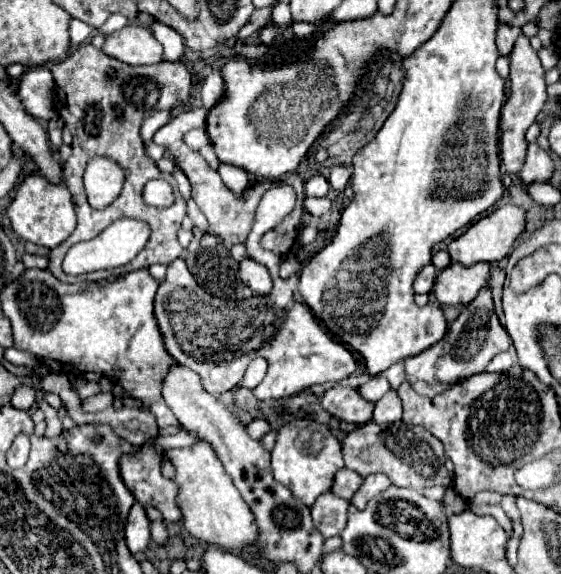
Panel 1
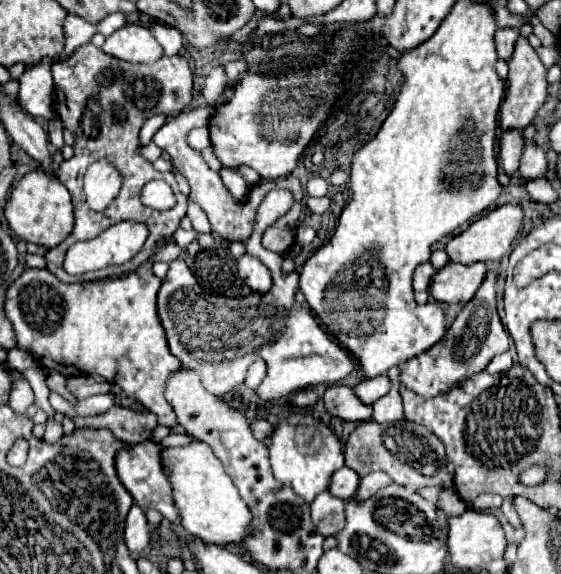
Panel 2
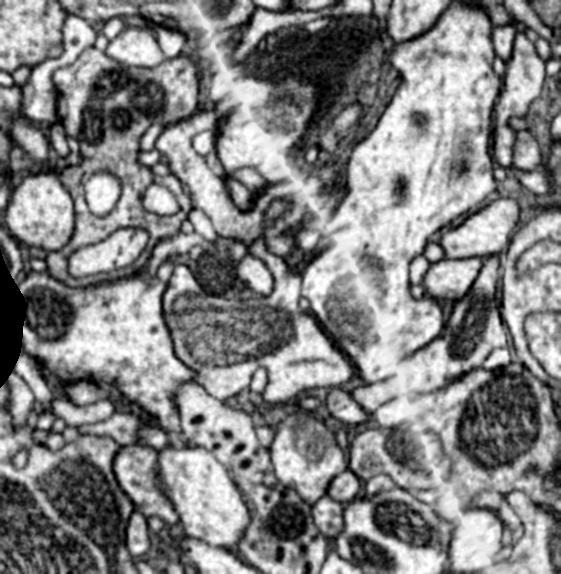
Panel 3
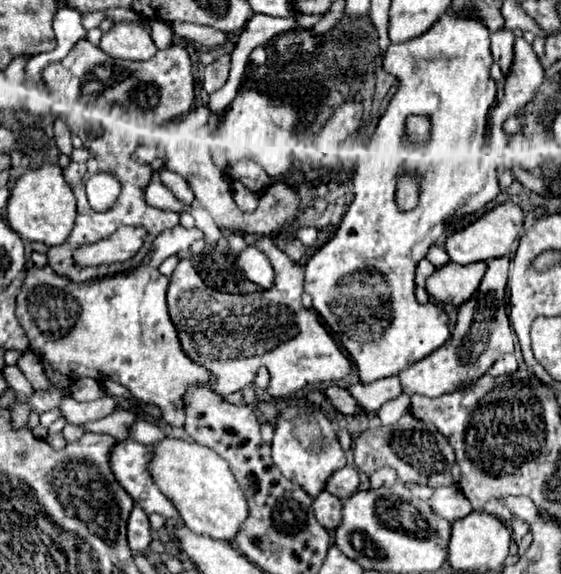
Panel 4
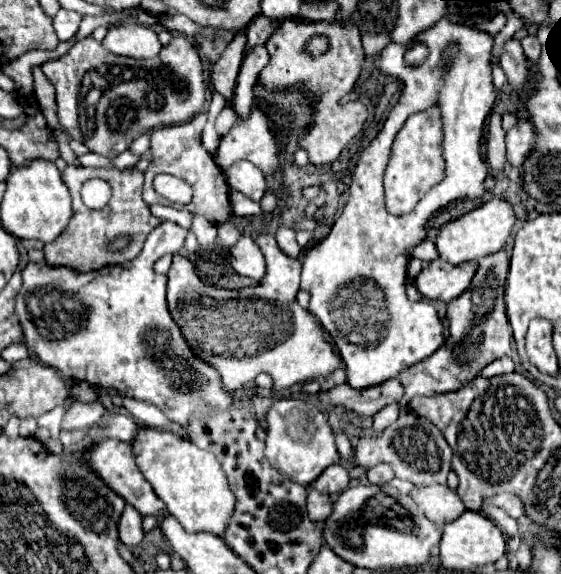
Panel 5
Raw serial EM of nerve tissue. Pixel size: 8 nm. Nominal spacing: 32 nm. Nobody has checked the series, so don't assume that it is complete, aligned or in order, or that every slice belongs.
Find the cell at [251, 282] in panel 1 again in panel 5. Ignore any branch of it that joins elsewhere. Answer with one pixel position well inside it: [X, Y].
[246, 258]

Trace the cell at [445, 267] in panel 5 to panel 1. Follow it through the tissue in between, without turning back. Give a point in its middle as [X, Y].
[458, 285]

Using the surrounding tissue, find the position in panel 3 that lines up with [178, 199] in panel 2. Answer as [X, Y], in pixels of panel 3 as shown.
[181, 204]

